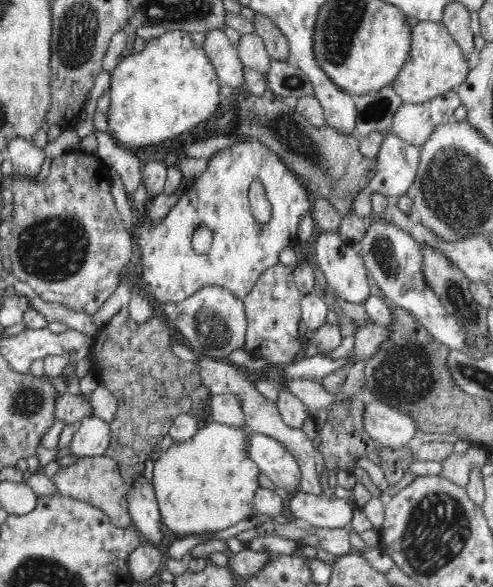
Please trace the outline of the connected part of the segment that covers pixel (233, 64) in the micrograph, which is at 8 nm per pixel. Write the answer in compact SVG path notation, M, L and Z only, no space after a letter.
M220 30L207 32L204 45L201 51L206 52L210 62L214 64L216 76L221 83L229 85L236 91L243 91L246 67L238 56L238 48L234 47L232 41Z

